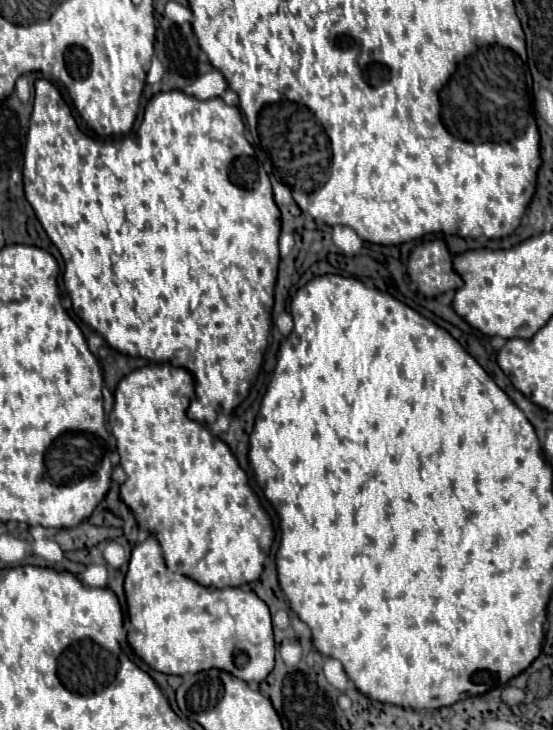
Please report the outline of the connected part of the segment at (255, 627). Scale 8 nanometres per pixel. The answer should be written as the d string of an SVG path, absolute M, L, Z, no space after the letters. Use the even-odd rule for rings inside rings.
M150 535L146 541L132 549L130 567L124 581L126 601L128 601L128 643L136 651L136 655L148 663L152 669L166 673L166 675L184 675L184 673L200 673L206 669L222 669L228 671L246 683L250 681L264 681L268 673L274 669L274 631L272 631L272 617L268 605L250 589L244 591L240 587L204 587L190 577L178 575L164 563L164 553L160 549L160 541L156 535ZM246 651L250 661L246 667L234 667L234 653Z

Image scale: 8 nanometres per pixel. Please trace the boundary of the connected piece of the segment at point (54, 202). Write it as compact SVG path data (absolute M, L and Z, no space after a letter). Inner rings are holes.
M38 79L34 87L36 87L34 111L30 117L30 133L28 133L26 155L24 155L24 191L44 231L48 233L48 237L64 257L66 263L64 285L70 293L74 313L84 323L88 323L94 331L98 331L110 343L110 347L114 347L120 353L132 357L144 357L158 363L172 363L176 367L188 369L196 381L196 396L191 399L190 409L188 409L190 419L210 425L218 419L220 413L230 415L248 397L250 385L262 367L268 345L270 323L272 323L270 317L274 305L274 285L276 285L278 261L280 261L280 251L278 251L280 209L276 211L270 179L264 171L260 171L258 161L254 157L254 149L244 135L246 127L240 109L236 105L226 105L220 97L200 101L192 95L186 95L184 91L168 91L168 93L160 91L146 105L144 119L140 123L140 129L134 135L118 135L118 137L108 137L104 141L94 141L78 129L68 103L50 81Z

